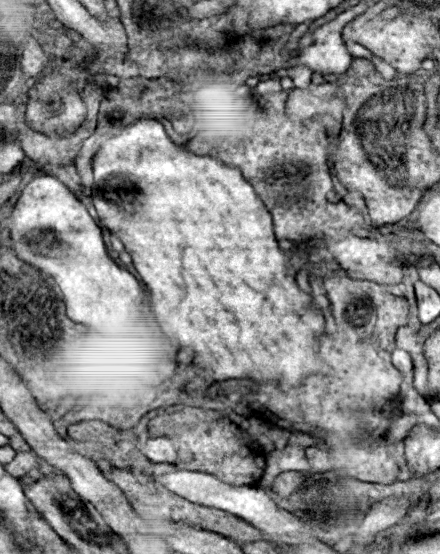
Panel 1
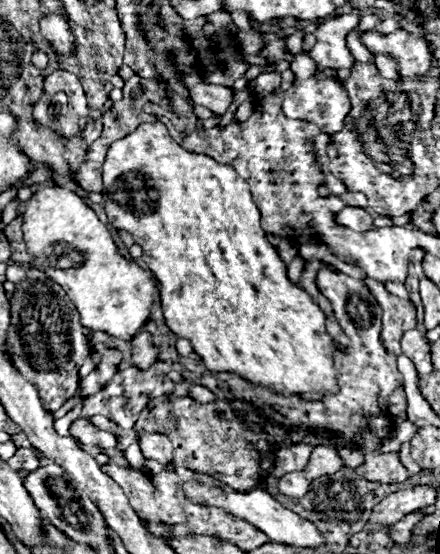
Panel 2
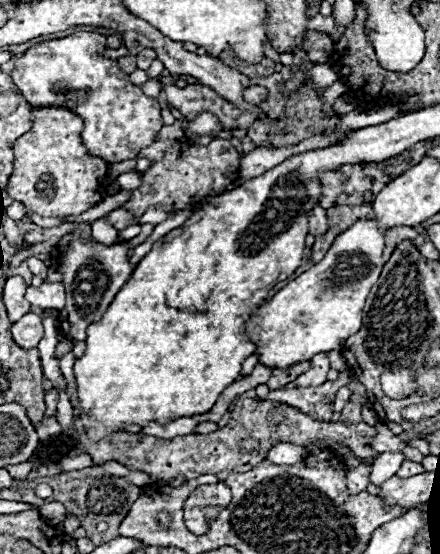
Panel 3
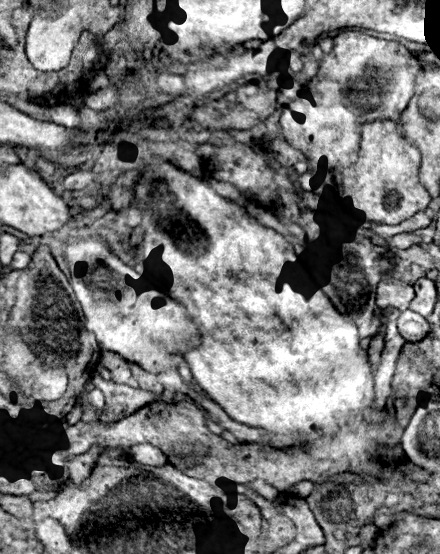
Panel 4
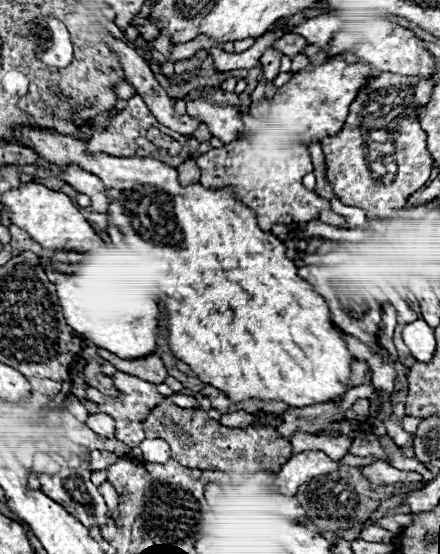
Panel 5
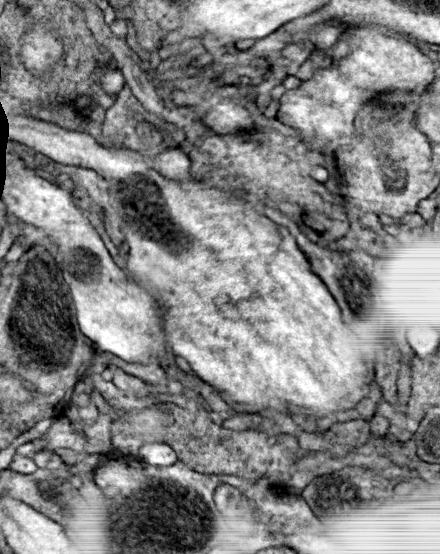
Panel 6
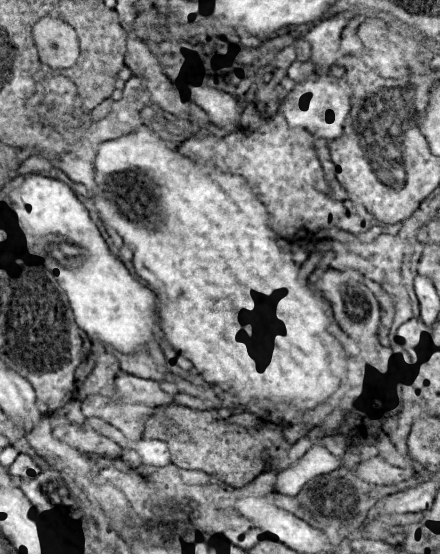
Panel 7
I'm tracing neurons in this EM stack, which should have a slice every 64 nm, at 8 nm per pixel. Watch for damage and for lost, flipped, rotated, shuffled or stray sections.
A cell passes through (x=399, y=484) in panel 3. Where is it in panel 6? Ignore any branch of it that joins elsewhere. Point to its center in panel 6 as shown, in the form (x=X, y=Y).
(x=44, y=490)

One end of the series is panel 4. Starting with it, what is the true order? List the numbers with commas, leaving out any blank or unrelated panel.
4, 3, 6, 5, 7, 2, 1

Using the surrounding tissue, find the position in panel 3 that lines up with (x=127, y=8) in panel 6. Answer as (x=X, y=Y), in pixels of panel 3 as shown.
(x=305, y=1)

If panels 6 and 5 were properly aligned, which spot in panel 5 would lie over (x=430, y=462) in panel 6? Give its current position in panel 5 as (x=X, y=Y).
(x=427, y=464)

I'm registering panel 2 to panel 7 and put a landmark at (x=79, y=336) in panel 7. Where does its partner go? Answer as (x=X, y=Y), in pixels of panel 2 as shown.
(x=85, y=337)

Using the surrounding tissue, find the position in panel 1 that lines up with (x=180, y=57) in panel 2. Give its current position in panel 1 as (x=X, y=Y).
(x=185, y=58)

